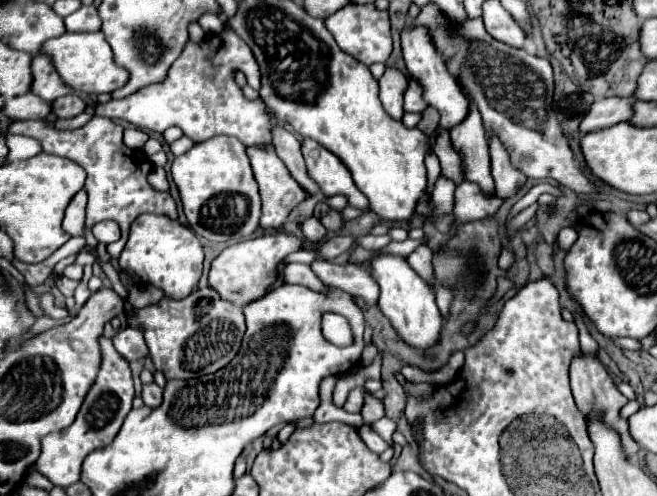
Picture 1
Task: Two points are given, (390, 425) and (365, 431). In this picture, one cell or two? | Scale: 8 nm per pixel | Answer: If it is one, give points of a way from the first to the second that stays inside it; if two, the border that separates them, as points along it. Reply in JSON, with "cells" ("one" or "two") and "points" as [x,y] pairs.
{"cells":"two","points":[[370,424],[372,429],[374,429],[390,445],[390,447]]}

